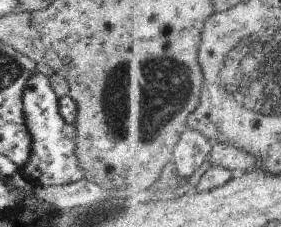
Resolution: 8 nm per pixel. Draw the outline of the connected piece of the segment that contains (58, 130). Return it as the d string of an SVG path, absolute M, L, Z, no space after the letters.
M35 72L25 83L22 95L22 113L25 130L30 138L28 159L20 167L24 179L32 185L64 185L83 178L74 157L74 128L67 124L58 111L57 97L50 87L48 77Z

